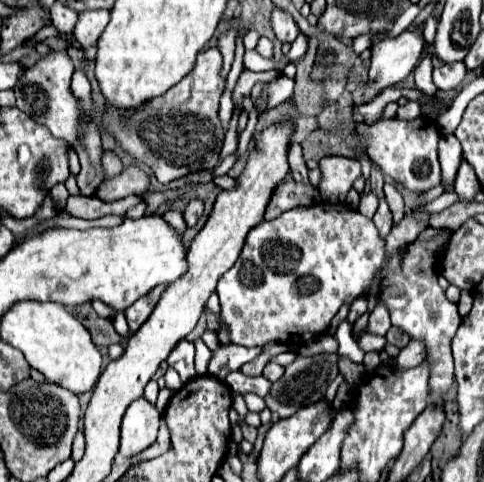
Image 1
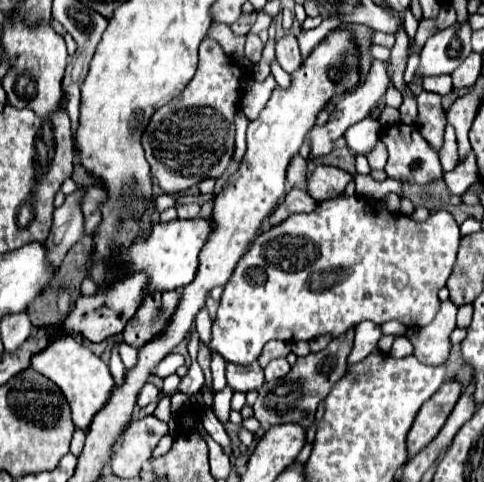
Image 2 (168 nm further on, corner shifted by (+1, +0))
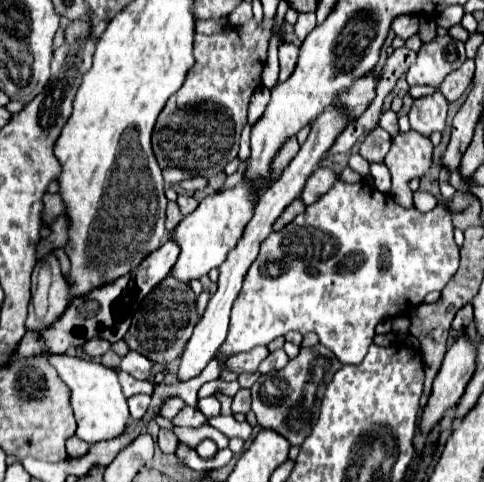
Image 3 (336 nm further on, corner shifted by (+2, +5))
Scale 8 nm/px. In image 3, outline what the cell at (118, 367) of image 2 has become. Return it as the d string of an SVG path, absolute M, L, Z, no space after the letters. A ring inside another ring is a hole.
M118 370L118 380L120 380L120 386L122 386L126 398L130 398L134 394L140 394L140 392L142 394L152 394L152 388L154 388L150 382L136 380L128 372L124 372L124 370Z

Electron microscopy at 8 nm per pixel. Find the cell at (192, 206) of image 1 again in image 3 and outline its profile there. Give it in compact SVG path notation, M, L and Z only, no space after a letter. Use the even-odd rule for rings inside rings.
M180 194L178 196L178 206L180 206L180 212L186 216L186 214L190 214L190 212L194 212L194 208L198 206L198 202L190 196L190 194Z

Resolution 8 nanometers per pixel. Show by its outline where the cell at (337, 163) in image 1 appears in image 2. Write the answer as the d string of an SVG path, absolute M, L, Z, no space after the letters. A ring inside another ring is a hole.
M317 165L315 171L311 173L311 177L307 179L307 193L317 201L327 201L333 197L339 197L347 183L353 177L337 167L329 167L329 165Z

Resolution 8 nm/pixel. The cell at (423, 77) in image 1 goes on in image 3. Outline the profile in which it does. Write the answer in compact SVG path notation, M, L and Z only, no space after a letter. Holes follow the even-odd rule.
M442 92L416 98L408 114L412 130L424 136L430 136L432 132L442 132L446 126L446 110L448 100L442 96Z

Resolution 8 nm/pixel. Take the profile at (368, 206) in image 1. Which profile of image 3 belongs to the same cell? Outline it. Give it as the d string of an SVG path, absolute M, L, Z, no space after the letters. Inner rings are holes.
M370 164L370 174L374 178L374 186L380 190L380 192L388 192L390 190L390 172L384 164Z

